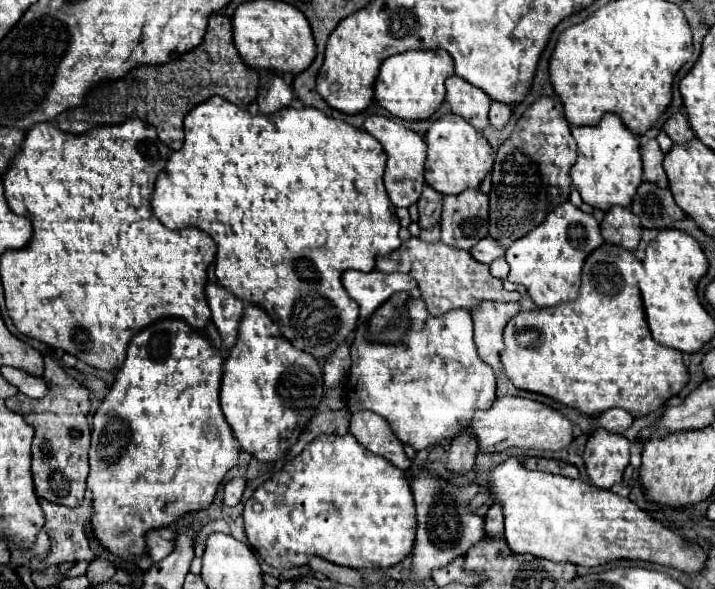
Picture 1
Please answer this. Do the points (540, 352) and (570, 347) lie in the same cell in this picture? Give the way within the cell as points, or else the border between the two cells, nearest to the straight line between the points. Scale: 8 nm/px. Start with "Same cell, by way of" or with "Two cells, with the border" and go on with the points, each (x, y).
Same cell, by way of (546, 346)

